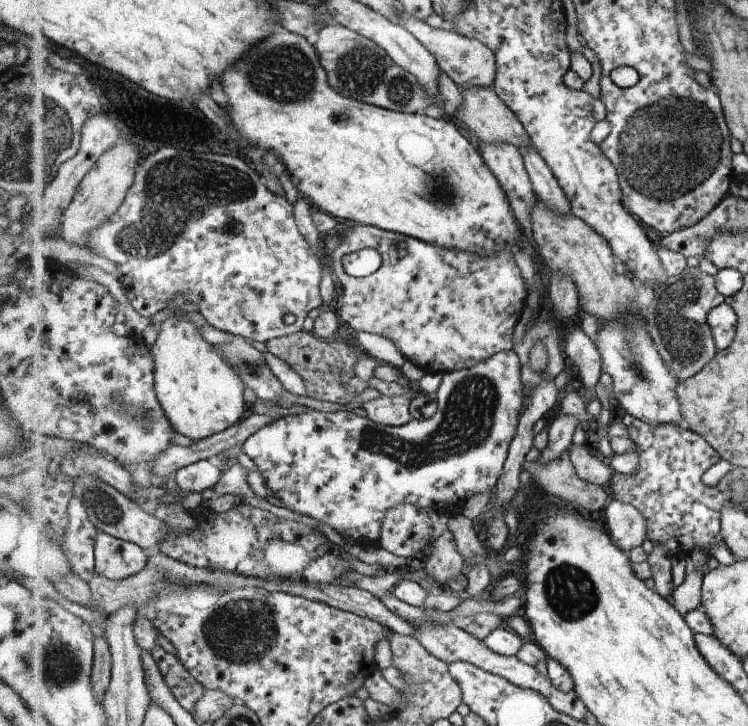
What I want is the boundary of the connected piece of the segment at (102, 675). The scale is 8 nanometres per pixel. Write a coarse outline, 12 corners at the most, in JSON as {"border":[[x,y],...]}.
{"border":[[95,638],[92,685],[103,702],[112,679],[110,643]]}

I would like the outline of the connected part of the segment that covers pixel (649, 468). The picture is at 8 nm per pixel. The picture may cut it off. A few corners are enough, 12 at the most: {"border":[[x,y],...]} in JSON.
{"border":[[675,423],[625,425],[637,470],[609,482],[670,558],[726,546],[719,453]]}

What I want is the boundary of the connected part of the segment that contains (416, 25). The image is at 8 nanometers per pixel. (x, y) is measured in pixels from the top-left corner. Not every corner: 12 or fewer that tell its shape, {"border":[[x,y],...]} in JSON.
{"border":[[403,9],[407,27],[460,90],[489,87],[492,48]]}

